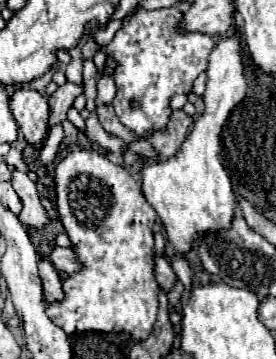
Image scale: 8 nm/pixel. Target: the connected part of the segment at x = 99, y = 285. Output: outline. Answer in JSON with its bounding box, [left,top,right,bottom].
[48,149,160,341]

